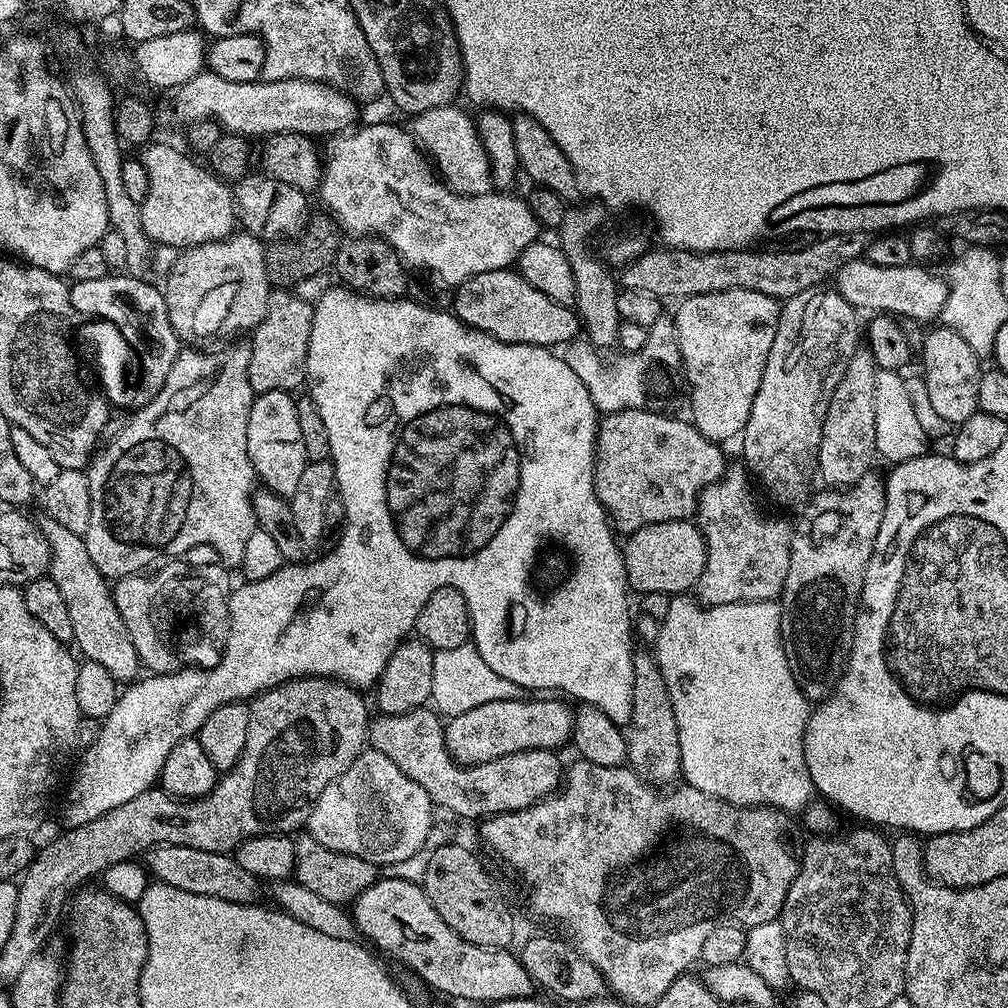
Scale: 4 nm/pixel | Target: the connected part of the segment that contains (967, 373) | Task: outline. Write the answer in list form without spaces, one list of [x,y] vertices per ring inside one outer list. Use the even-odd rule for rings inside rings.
[[[936,326],[936,329],[924,340],[924,392],[928,395],[928,404],[932,412],[940,420],[951,426],[964,424],[978,410],[979,378],[982,371],[981,357],[967,345],[966,339],[952,328]]]

